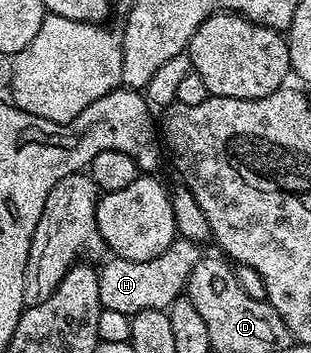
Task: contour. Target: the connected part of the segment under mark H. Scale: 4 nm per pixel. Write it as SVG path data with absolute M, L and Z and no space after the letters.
M177 239L154 259L135 261L109 256L109 261L98 269L98 292L102 309L122 311L129 315L147 309L167 310L185 292L190 275L201 259L200 249L201 246L195 241Z

